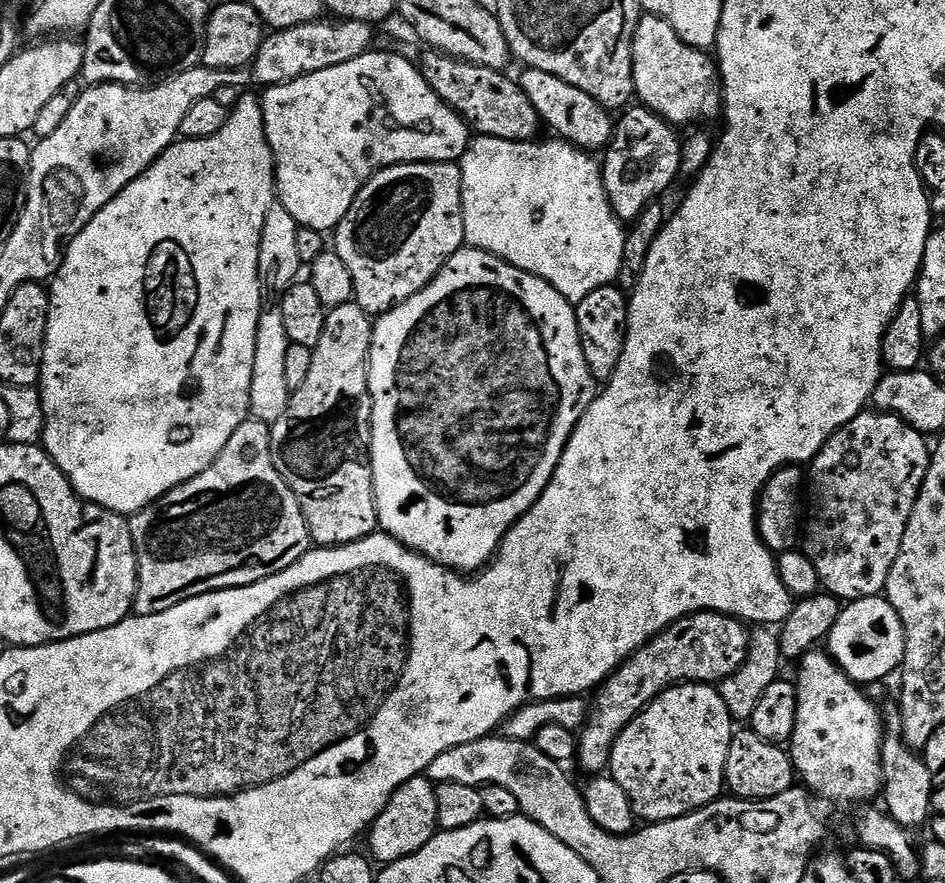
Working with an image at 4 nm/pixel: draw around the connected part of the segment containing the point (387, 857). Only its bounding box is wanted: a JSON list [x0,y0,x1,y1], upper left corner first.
[368,774,438,866]

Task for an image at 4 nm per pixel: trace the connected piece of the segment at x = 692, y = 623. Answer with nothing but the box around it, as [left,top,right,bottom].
[575,612,750,774]

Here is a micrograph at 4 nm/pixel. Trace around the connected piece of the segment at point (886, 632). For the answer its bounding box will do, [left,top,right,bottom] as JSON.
[826,595,906,686]

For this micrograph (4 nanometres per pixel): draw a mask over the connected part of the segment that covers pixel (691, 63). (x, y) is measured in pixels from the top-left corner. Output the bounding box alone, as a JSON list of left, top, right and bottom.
[632,15,722,126]

